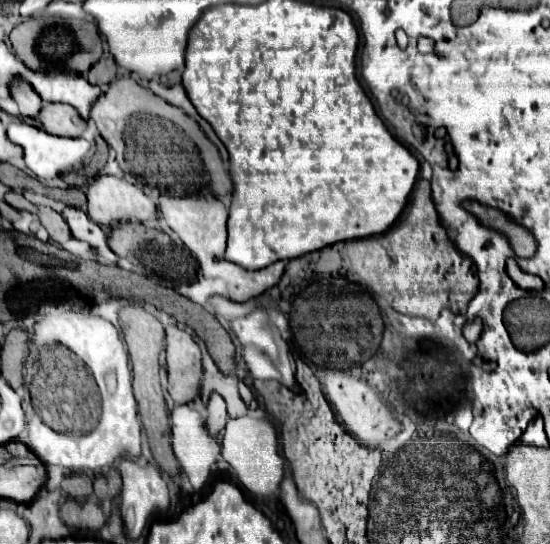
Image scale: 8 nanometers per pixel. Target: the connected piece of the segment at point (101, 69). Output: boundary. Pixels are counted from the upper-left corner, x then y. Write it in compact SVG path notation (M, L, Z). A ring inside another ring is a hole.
M113 56L99 58L99 62L93 64L87 72L87 80L91 84L97 84L97 86L107 86L115 78L117 78L117 64L115 64Z

